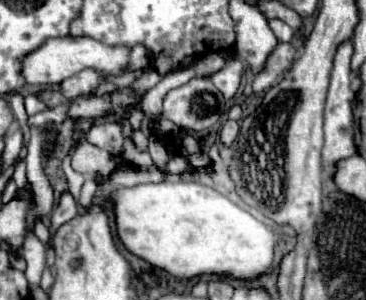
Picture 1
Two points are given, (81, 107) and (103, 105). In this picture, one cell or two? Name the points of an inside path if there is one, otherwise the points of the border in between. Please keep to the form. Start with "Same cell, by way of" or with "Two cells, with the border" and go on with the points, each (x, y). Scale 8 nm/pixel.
Same cell, by way of (92, 106)

